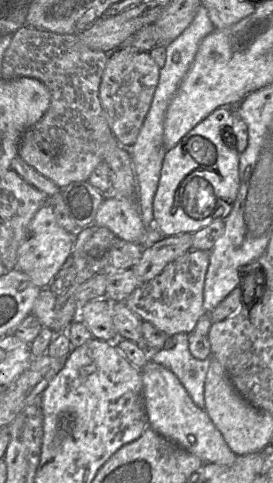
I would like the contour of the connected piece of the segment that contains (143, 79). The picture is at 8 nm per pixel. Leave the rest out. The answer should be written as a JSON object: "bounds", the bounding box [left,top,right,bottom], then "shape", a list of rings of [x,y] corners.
{"bounds":[99,47,160,148],"shape":[[[118,47],[108,54],[99,87],[99,98],[114,137],[121,146],[130,148],[150,108],[159,79],[160,67],[148,52],[138,51],[135,48]]]}

